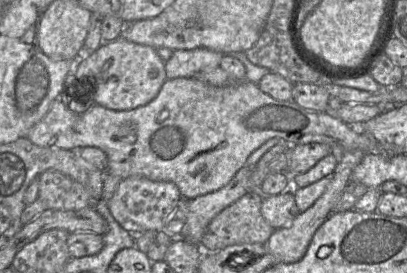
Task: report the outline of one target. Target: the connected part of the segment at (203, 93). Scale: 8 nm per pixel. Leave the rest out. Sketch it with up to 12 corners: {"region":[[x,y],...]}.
{"region":[[166,79],[144,106],[70,111],[27,138],[106,154],[104,173],[226,186],[274,137],[383,152],[249,80]]}

